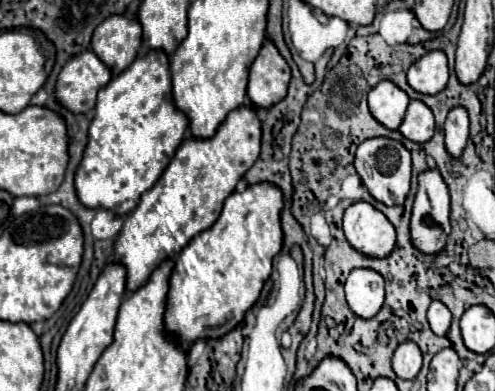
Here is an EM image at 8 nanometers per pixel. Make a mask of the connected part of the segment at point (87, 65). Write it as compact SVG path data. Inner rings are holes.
M86 49L72 57L58 75L56 97L72 113L88 113L96 105L96 95L112 79L108 65L92 51Z

